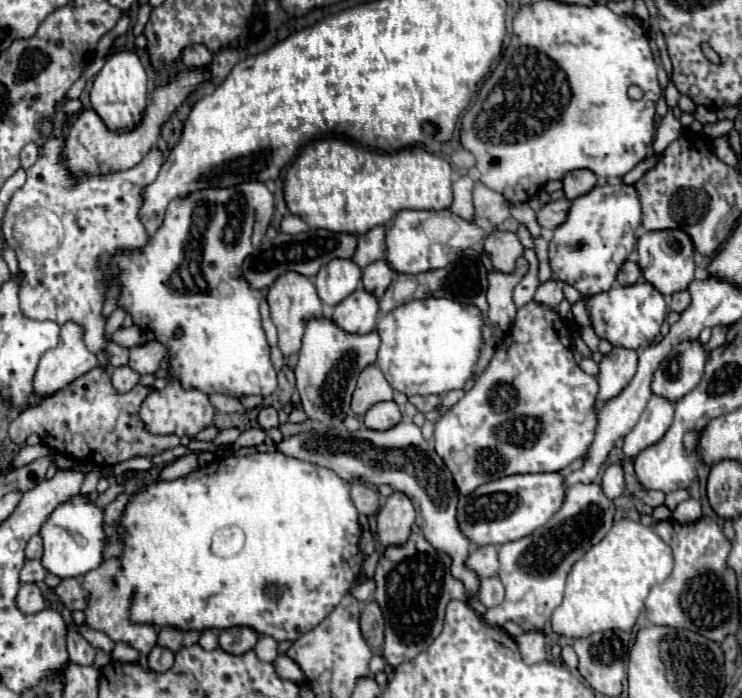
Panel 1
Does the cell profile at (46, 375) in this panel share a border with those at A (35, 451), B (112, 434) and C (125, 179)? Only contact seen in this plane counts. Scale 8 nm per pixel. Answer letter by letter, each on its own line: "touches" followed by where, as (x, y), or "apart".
A: apart
B: touches (68, 383)
C: touches (83, 338)

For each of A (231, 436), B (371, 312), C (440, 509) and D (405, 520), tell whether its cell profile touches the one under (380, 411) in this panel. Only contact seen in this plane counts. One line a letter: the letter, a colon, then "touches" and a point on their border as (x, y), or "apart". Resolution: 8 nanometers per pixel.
A: apart
B: apart
C: touches (381, 430)
D: apart

